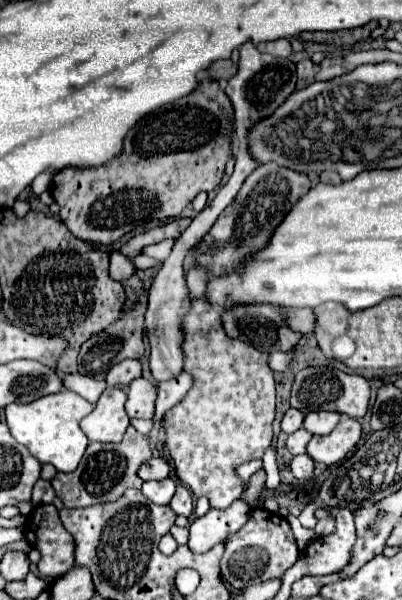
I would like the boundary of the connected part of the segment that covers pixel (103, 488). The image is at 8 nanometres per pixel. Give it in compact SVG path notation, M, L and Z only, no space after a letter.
M128 426L124 440L118 444L104 444L104 442L90 442L86 448L84 458L80 460L74 472L58 472L52 480L56 496L62 500L66 508L84 508L100 502L114 502L118 500L128 488L140 488L142 480L136 474L140 464L152 458L150 436L138 434L132 426Z

